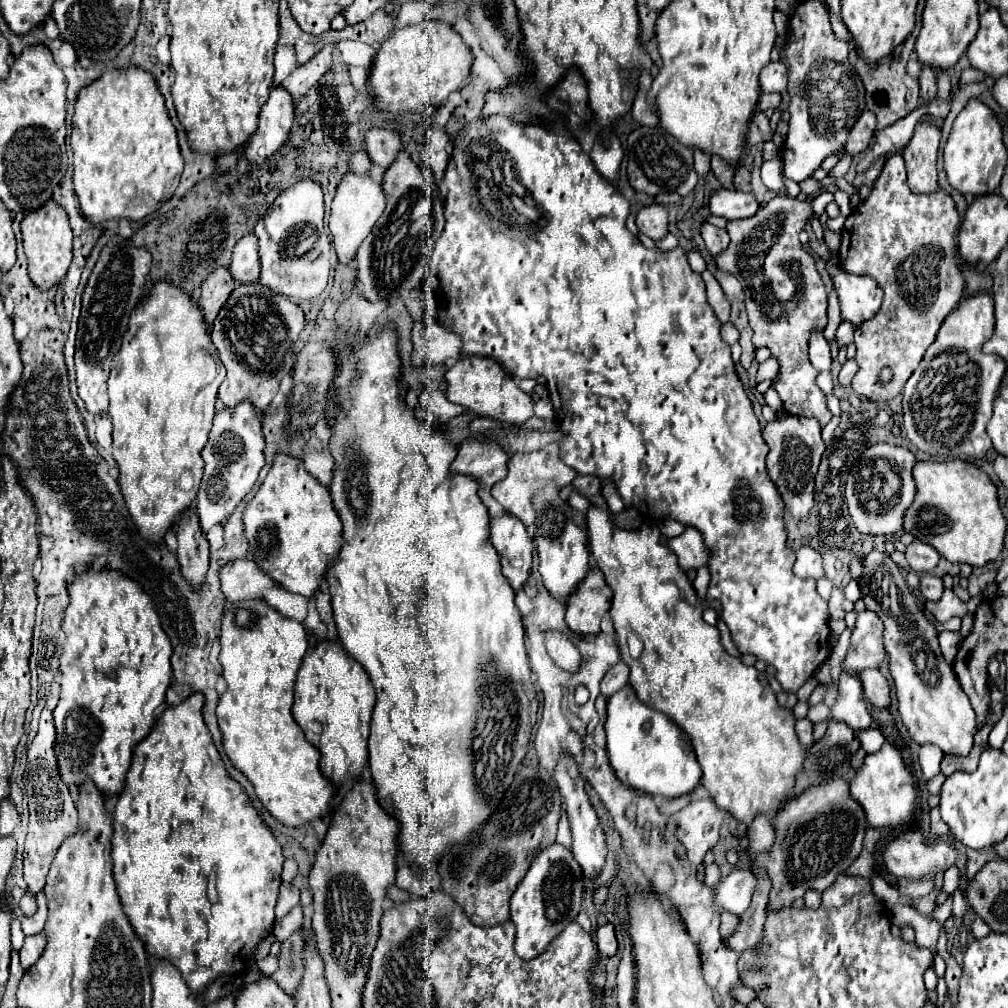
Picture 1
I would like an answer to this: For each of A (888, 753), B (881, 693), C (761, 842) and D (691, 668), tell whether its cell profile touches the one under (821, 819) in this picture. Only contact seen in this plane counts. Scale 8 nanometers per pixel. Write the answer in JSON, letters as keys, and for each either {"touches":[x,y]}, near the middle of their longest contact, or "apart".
{"A":{"touches":[858,803]},"B":"apart","C":{"touches":[773,841]},"D":{"touches":[781,807]}}

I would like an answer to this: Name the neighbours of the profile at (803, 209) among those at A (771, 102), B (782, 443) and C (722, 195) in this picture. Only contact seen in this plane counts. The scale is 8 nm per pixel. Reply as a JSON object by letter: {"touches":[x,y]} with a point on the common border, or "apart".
{"A":"apart","B":{"touches":[806,417]},"C":{"touches":[745,217]}}

